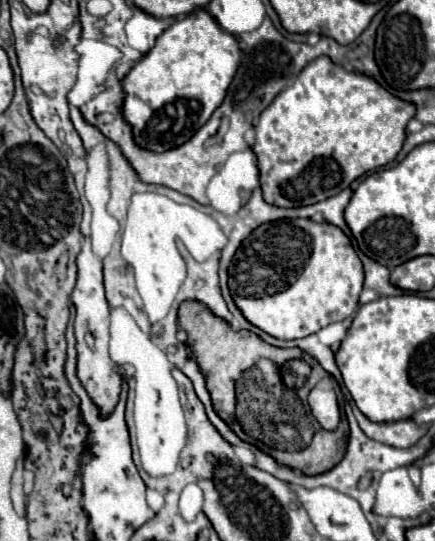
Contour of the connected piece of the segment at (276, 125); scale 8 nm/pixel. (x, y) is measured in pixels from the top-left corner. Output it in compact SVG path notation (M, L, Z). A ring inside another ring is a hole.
M319 56L309 62L295 82L277 94L273 104L265 108L255 124L253 150L259 158L263 198L281 208L309 206L345 190L355 178L369 170L387 166L395 160L405 142L407 122L415 116L415 104L405 102L387 92L377 80L361 72L347 72L331 62L329 56Z

